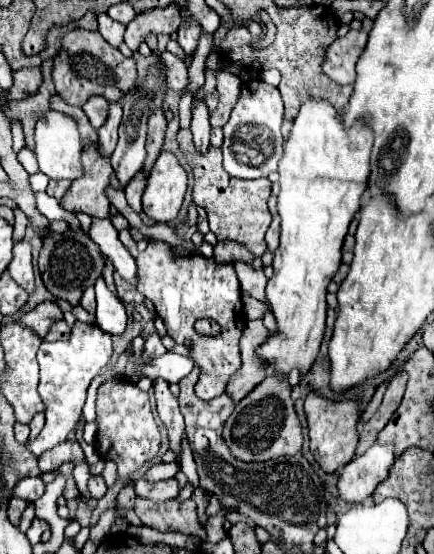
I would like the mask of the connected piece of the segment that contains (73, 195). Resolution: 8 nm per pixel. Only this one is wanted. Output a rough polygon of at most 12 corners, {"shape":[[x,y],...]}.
{"shape":[[99,143],[83,149],[85,173],[61,199],[67,211],[109,217],[113,175]]}

